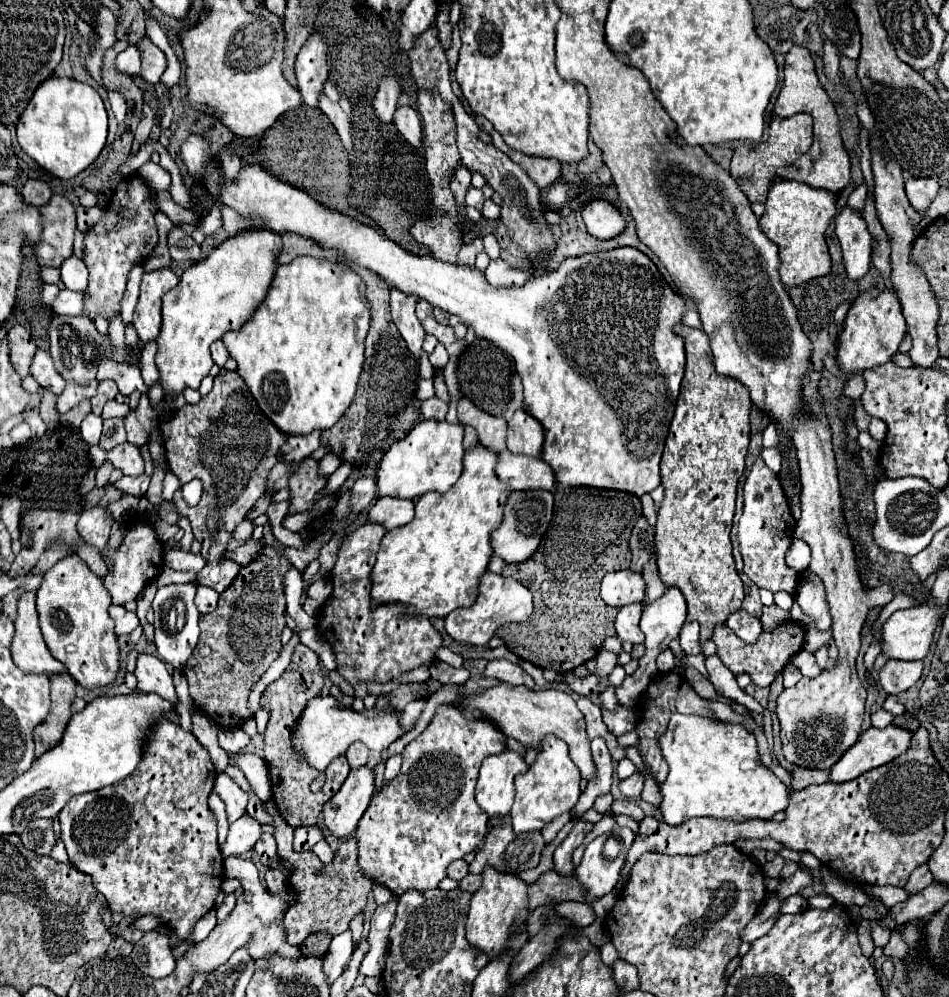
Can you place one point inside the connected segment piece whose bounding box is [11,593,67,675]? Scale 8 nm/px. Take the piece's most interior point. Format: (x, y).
(29, 651)

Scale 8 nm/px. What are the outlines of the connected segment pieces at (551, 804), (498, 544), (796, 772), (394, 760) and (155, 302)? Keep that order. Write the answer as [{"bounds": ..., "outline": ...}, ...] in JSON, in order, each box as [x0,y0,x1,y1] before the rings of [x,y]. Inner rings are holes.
[{"bounds":[511,737,581,833],"outline":[[[547,737],[543,741],[543,751],[537,755],[535,763],[525,775],[515,777],[515,803],[511,809],[511,823],[517,833],[541,831],[555,817],[571,811],[581,795],[579,789],[581,775],[577,765],[567,753],[567,745],[557,737]]]},{"bounds":[491,489,553,563],"outline":[[[531,489],[531,491],[513,491],[507,507],[505,517],[499,529],[495,529],[495,535],[491,535],[491,547],[495,555],[499,555],[507,563],[521,563],[531,559],[535,555],[549,523],[553,517],[553,493],[543,489]]]},{"bounds":[773,735,829,791],"outline":[[[775,735],[773,753],[775,753],[775,757],[779,759],[779,765],[781,765],[783,769],[787,769],[787,771],[793,775],[793,783],[791,783],[793,791],[805,789],[805,787],[815,785],[815,783],[823,783],[823,781],[827,781],[827,777],[829,777],[829,771],[819,771],[819,769],[803,769],[803,767],[797,767],[797,765],[789,763],[789,761],[783,757],[781,743],[779,743],[779,735]]]},{"bounds":[383,753,403,783],"outline":[[[395,753],[395,755],[391,755],[391,757],[387,759],[387,763],[385,763],[385,775],[383,775],[383,783],[391,781],[391,779],[393,779],[393,777],[399,773],[401,761],[403,761],[403,755],[401,755],[401,753]]]},{"bounds":[133,269,179,343],"outline":[[[169,269],[143,273],[141,295],[133,315],[133,325],[143,343],[155,339],[161,331],[161,297],[179,283],[179,277]]]}]

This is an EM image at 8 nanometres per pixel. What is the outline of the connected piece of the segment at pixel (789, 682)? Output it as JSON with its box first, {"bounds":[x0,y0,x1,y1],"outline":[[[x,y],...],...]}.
{"bounds":[783,665,801,688],"outline":[[[794,665],[788,666],[783,673],[784,687],[789,688],[794,686],[801,678],[801,672]]]}

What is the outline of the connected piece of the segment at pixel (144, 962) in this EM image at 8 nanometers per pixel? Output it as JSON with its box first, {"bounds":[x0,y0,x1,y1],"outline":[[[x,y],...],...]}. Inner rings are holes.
{"bounds":[131,931,175,979],"outline":[[[149,931],[131,951],[131,961],[149,977],[159,979],[175,971],[175,959],[171,955],[169,937],[159,931]]]}

